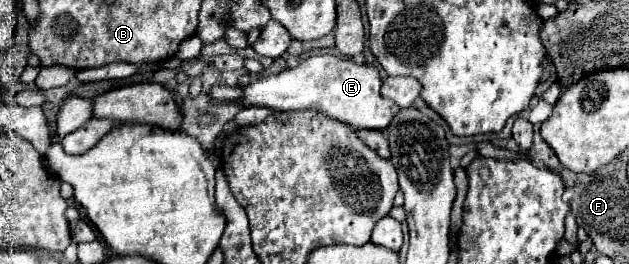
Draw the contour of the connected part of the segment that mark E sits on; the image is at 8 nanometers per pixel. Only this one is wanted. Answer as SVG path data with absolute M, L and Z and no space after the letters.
M316 55L308 57L294 69L284 69L276 75L260 77L254 83L244 85L242 95L236 101L224 99L216 103L240 103L244 107L268 107L276 111L314 107L356 129L386 131L394 117L394 101L380 97L380 83L382 79L374 65L356 65L354 61L336 55Z

